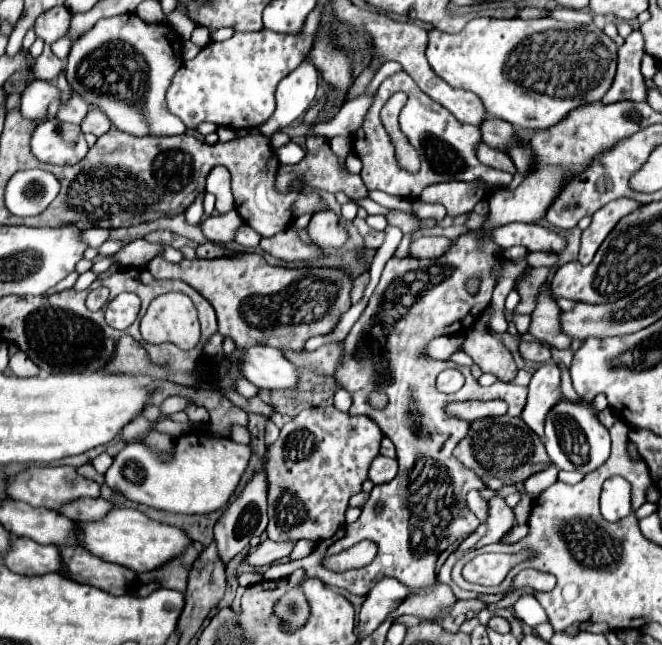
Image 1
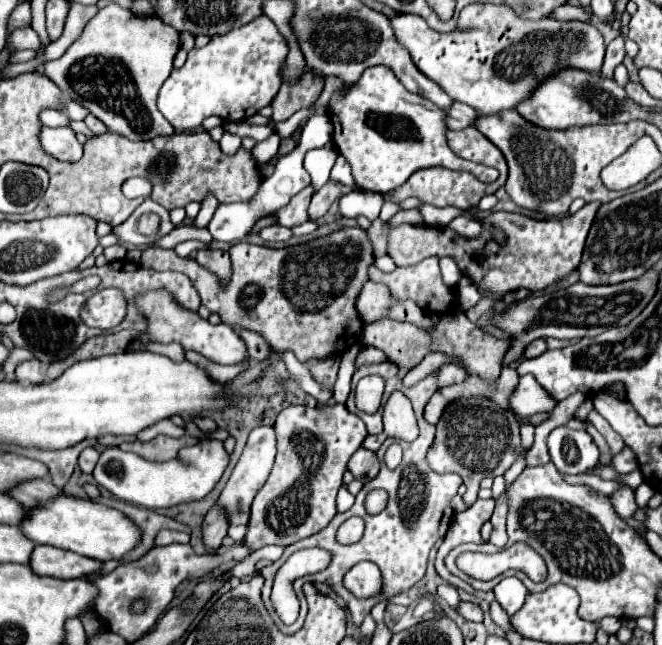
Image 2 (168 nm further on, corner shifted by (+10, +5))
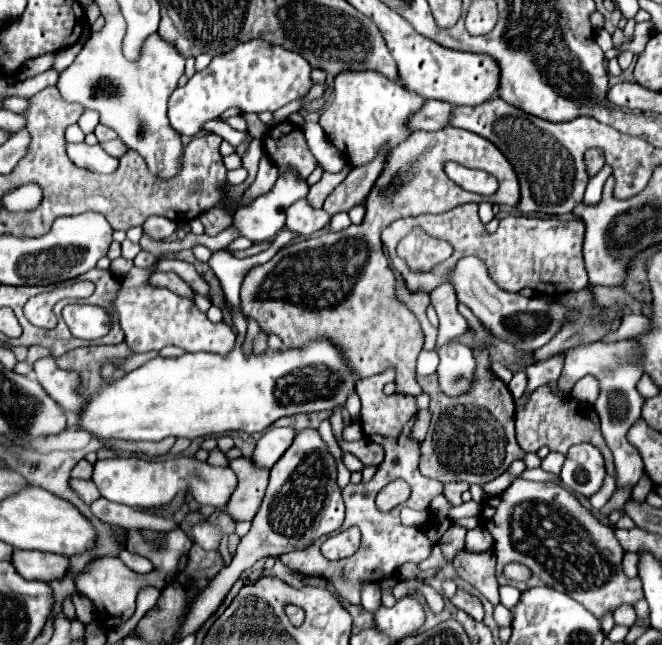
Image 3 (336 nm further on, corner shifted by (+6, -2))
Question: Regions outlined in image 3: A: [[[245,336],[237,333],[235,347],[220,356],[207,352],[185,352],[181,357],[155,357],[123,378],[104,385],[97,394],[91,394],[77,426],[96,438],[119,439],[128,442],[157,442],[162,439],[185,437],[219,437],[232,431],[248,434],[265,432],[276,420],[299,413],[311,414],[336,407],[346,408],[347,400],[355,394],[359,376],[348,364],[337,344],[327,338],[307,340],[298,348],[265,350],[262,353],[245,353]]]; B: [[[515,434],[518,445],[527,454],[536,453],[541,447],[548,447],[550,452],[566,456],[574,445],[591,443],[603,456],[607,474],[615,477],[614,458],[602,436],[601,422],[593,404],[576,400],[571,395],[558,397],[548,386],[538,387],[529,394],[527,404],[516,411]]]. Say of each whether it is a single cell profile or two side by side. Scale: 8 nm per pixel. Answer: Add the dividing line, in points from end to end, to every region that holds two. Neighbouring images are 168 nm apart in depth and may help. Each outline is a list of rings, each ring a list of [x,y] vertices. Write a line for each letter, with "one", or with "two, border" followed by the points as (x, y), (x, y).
A: one
B: one

